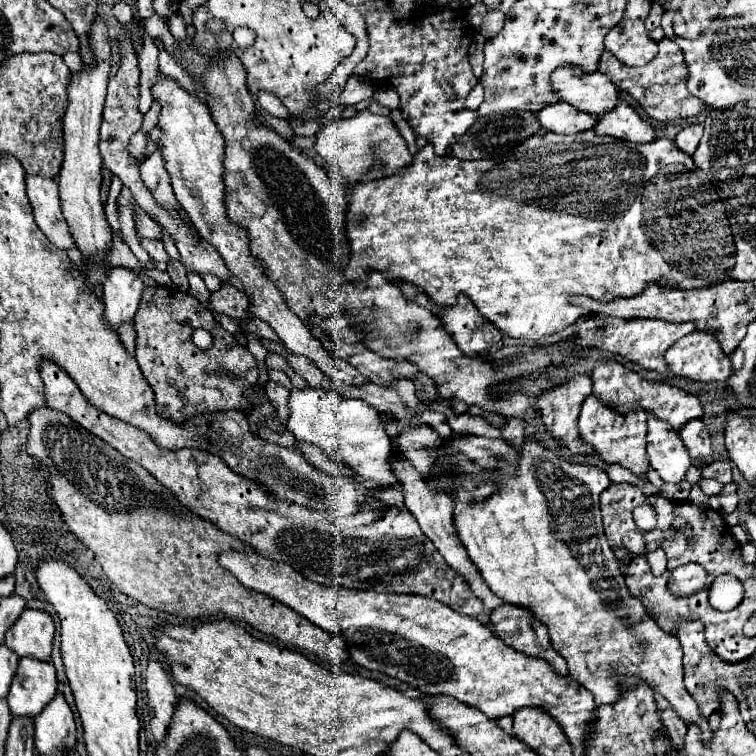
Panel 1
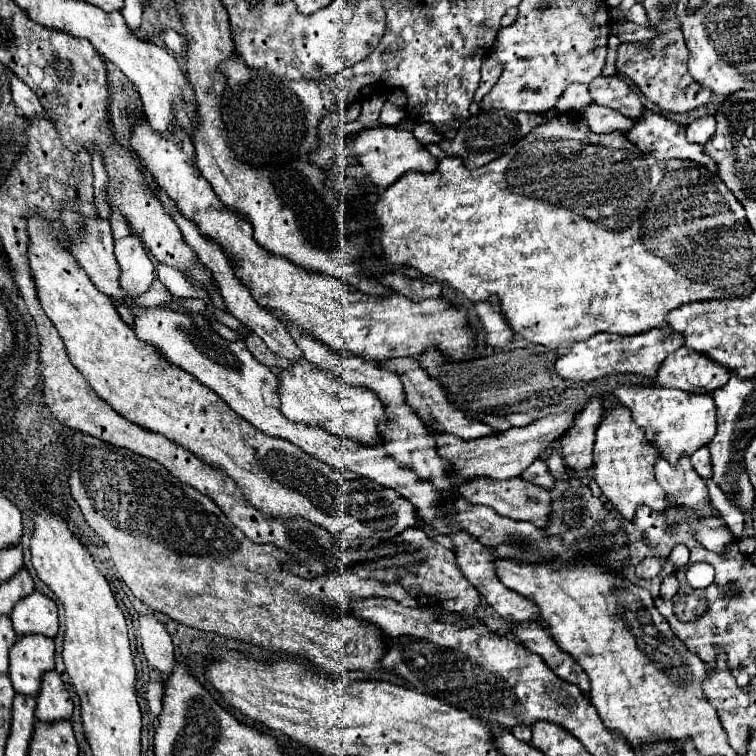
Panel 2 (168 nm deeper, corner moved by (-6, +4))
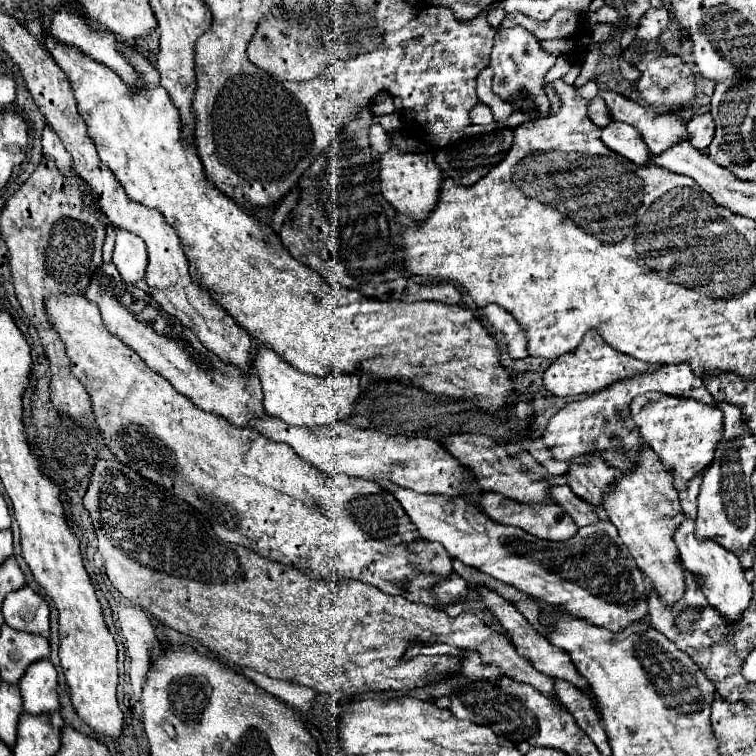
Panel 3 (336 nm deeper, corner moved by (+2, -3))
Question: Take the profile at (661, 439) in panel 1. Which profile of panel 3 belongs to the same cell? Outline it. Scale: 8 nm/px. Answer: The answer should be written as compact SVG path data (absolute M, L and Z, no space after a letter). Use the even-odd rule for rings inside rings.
M686 515L682 519L682 525L678 525L678 529L674 531L674 541L678 545L680 559L686 565L686 569L698 575L702 593L706 595L708 603L716 607L728 621L736 621L752 599L752 585L744 579L744 569L740 565L738 555L730 553L728 549L722 549L722 545L718 545L716 541L698 539L694 533L694 519Z

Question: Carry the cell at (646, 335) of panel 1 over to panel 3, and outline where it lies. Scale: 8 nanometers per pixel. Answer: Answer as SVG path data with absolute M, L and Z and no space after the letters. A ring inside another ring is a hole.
M588 331L582 339L582 343L578 345L576 351L572 353L564 353L562 357L558 357L546 371L544 371L544 387L558 395L558 397L566 397L566 395L582 395L582 393L594 393L594 391L602 391L604 387L610 387L612 383L620 381L620 379L628 379L634 375L644 373L646 369L650 369L652 365L640 363L638 359L626 355L626 353L618 353L616 349L612 349L606 341L602 341L602 337L596 331Z

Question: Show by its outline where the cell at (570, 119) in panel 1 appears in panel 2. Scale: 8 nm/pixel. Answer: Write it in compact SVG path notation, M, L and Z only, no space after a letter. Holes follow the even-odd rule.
M590 104L586 110L582 110L582 116L586 118L590 130L594 132L630 132L630 126L634 126L634 120L626 118L624 114L618 114L616 110L602 108L598 104Z

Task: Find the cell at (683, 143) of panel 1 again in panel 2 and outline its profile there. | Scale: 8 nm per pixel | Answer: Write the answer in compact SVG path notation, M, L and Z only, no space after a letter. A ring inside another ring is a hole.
M702 116L702 118L698 118L698 120L694 120L692 124L686 126L686 134L688 134L690 142L696 142L696 144L702 144L702 146L712 138L714 130L716 130L714 116Z

